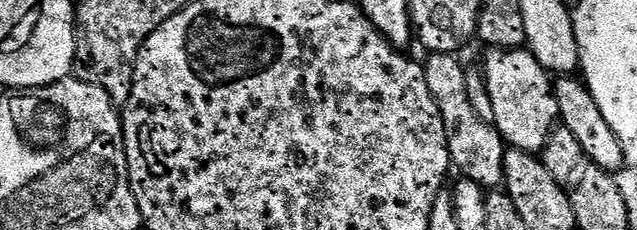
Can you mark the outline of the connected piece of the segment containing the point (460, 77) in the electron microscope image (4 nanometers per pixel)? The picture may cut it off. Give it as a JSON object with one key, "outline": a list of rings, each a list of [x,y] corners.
{"outline":[[[432,54],[429,59],[429,62],[423,63],[426,85],[429,86],[430,96],[434,96],[444,121],[452,166],[464,170],[463,177],[481,188],[503,187],[506,149],[504,137],[497,132],[491,121],[484,119],[483,122],[480,119],[480,114],[472,103],[468,78],[464,75],[464,66],[459,62],[459,57],[456,54]]]}

